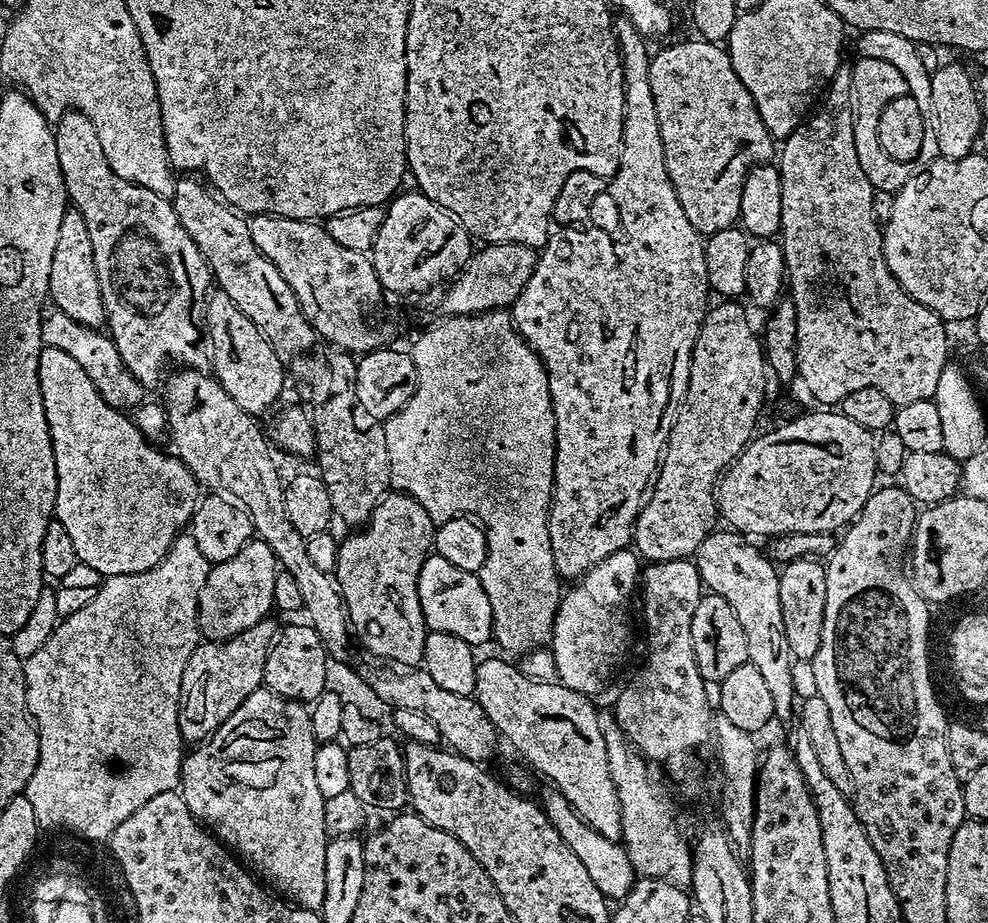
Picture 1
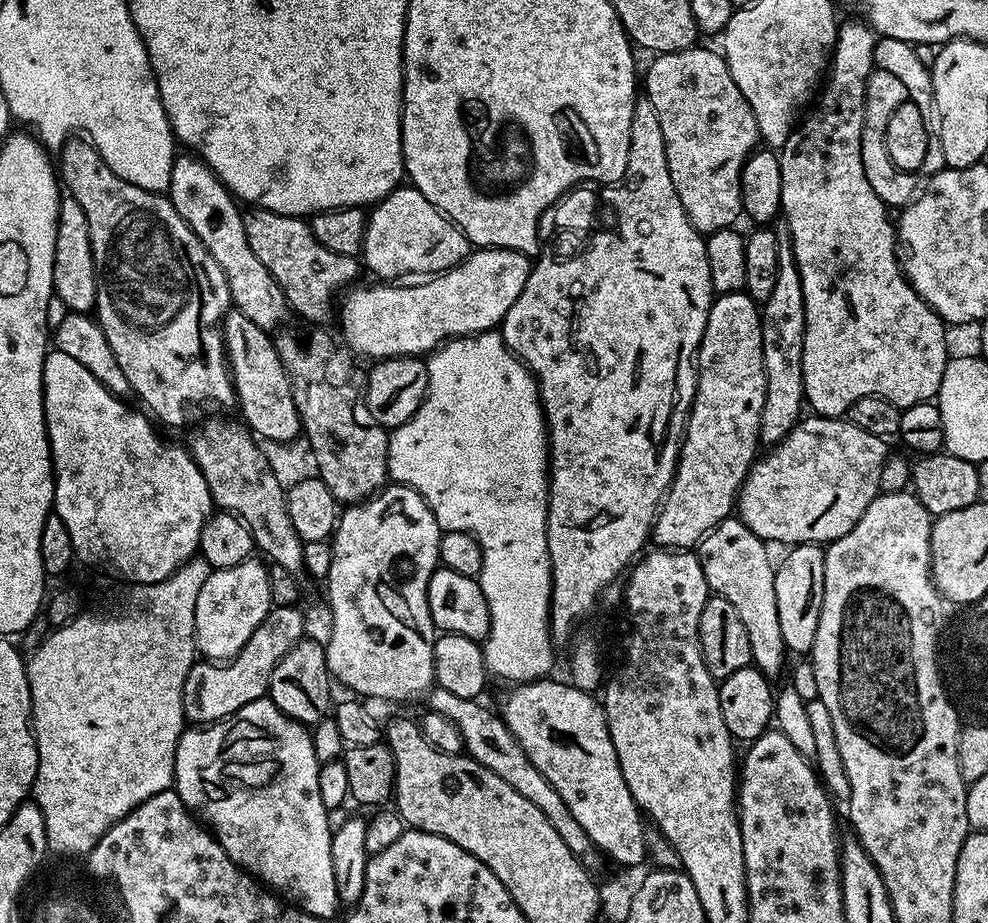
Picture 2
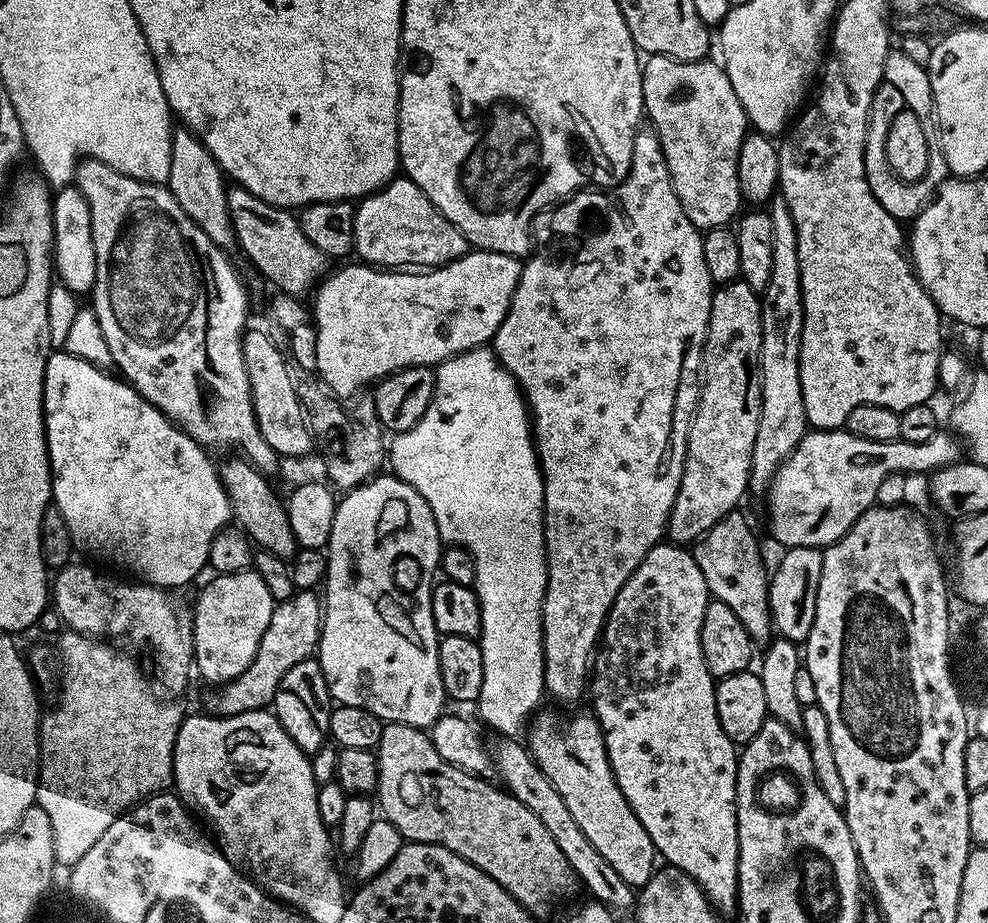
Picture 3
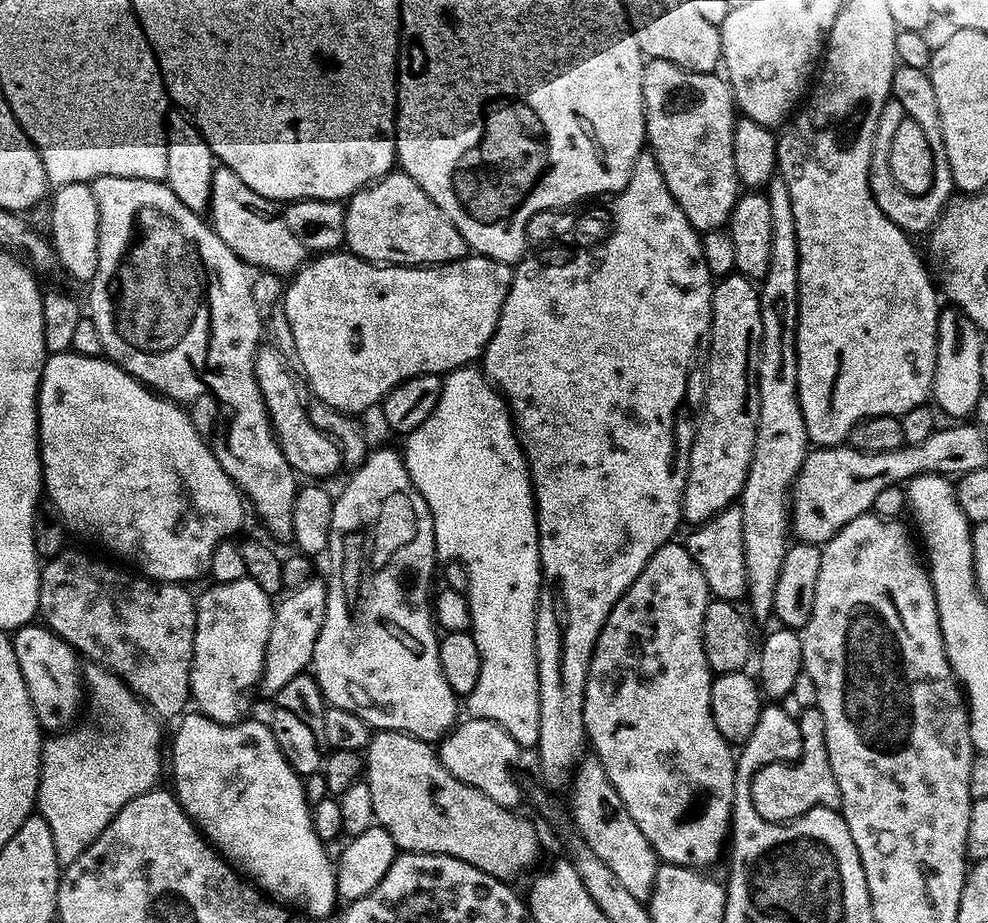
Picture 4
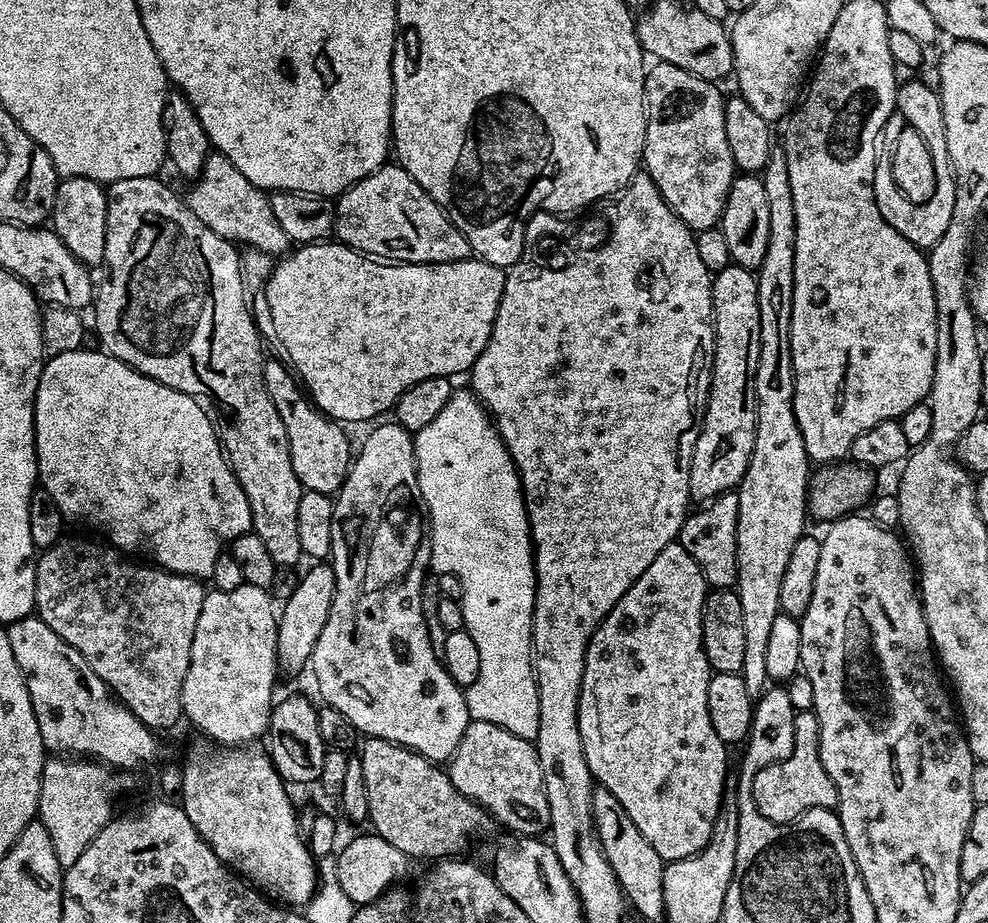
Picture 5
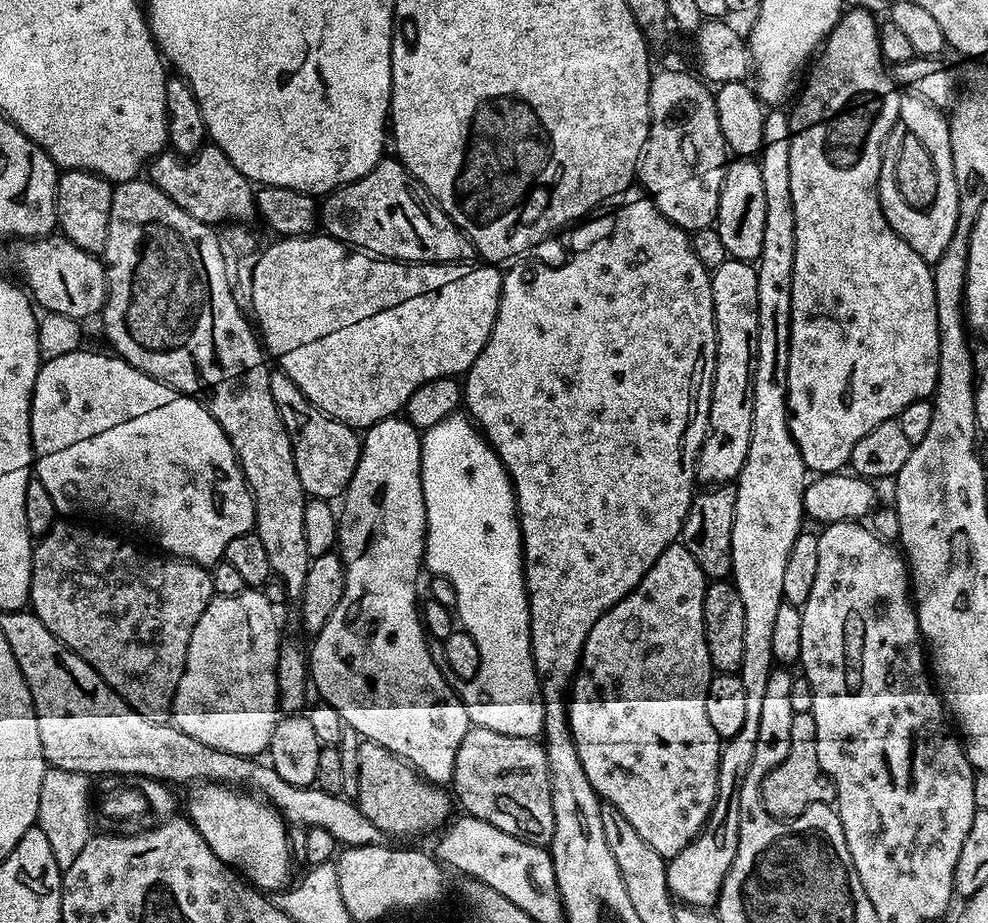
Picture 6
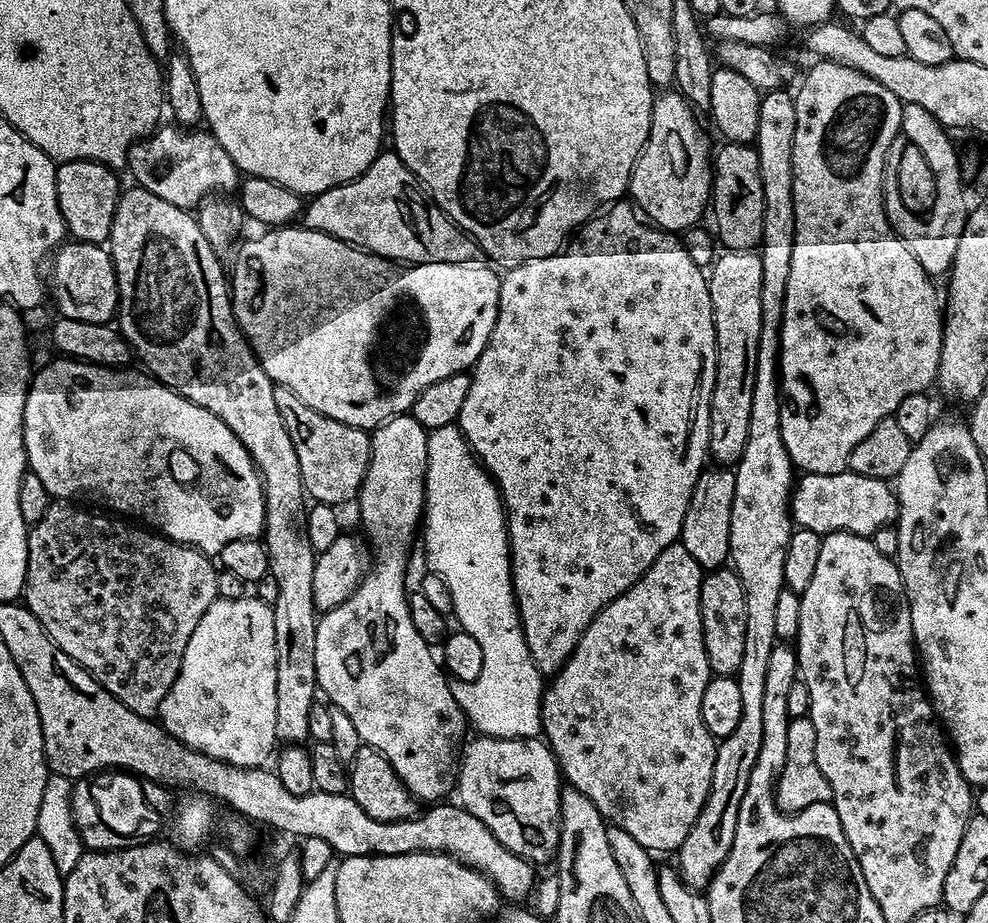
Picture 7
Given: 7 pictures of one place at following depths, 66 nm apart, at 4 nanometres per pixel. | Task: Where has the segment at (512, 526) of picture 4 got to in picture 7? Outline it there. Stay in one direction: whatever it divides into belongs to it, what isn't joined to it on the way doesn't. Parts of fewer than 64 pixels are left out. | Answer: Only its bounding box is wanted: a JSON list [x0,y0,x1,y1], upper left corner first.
[422,452,546,740]

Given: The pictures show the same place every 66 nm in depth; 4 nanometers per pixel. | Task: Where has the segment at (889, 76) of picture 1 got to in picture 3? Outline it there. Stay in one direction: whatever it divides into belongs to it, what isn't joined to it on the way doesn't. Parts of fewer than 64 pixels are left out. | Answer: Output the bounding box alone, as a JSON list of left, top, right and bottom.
[864,84,934,222]

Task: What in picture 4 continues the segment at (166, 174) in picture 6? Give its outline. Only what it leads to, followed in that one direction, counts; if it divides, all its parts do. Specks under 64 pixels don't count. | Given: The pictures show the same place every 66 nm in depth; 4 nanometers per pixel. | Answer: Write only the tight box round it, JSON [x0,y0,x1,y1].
[206,166,309,278]

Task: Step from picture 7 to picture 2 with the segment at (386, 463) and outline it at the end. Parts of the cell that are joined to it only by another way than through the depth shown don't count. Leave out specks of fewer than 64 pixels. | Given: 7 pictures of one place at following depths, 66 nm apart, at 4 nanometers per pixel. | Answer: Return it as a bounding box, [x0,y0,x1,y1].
[326,482,442,700]

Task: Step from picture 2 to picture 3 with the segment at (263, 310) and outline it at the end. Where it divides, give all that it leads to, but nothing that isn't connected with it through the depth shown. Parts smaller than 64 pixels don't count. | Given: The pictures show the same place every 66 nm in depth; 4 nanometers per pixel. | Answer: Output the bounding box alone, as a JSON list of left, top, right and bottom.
[166,126,237,250]

